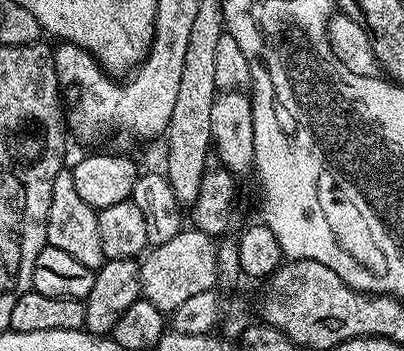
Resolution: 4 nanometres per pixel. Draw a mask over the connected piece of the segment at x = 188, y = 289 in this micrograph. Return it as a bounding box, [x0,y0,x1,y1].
[139,226,220,314]

